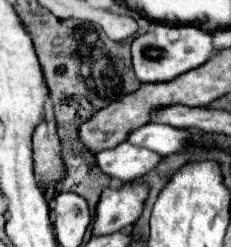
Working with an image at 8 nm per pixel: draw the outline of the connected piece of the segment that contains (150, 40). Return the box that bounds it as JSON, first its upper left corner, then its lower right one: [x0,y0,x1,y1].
[131,23,215,83]

